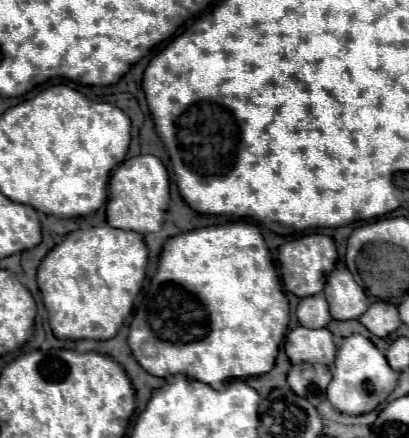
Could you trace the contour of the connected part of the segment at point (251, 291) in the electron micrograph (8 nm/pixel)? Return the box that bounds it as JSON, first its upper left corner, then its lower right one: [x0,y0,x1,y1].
[128,221,288,391]

